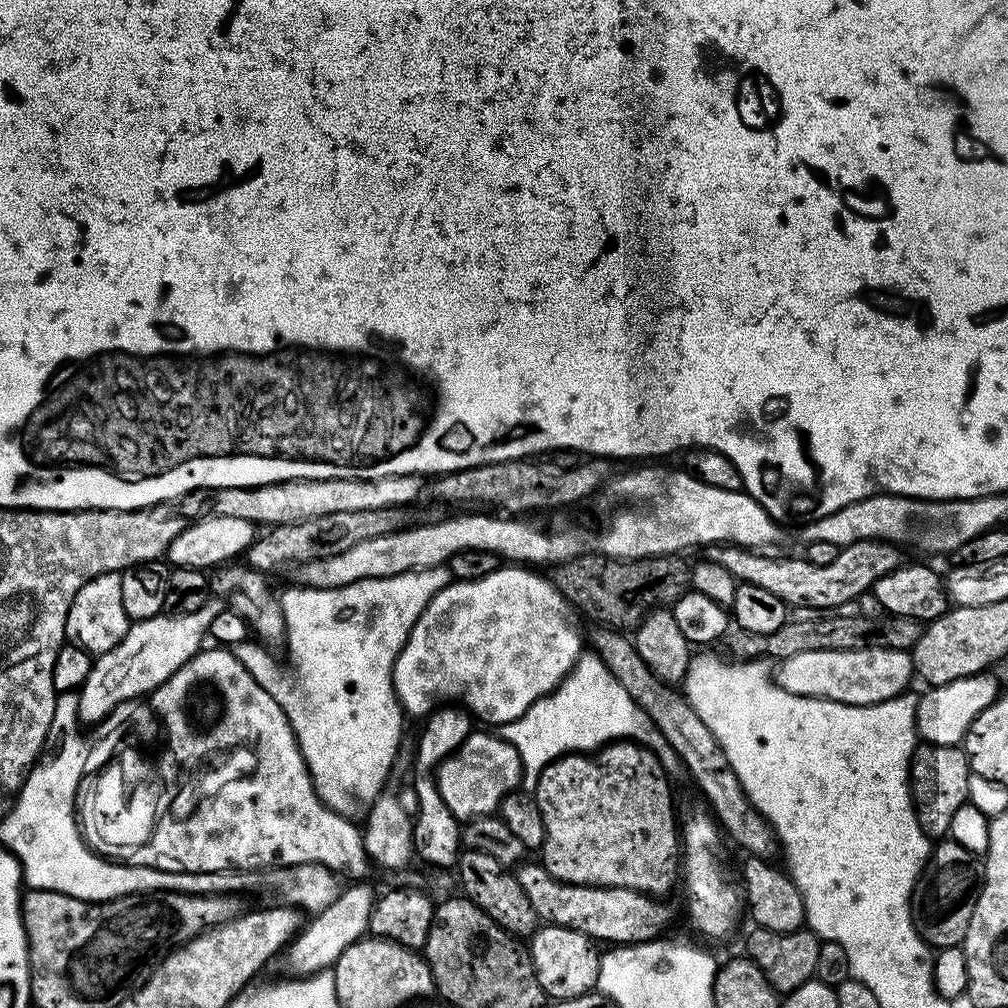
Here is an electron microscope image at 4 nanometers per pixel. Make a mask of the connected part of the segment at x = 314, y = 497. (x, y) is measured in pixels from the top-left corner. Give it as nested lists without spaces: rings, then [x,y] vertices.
[[[387,476],[385,480],[290,480],[266,488],[222,488],[215,493],[211,511],[218,516],[246,518],[259,525],[294,524],[338,511],[408,506],[422,492],[419,476]]]

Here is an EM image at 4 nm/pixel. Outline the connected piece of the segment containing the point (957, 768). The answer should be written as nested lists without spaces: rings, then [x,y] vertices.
[[[924,742],[912,754],[910,787],[916,816],[925,835],[929,838],[944,838],[949,835],[952,819],[968,798],[968,783],[974,775],[968,766],[968,755],[963,747],[952,742]]]

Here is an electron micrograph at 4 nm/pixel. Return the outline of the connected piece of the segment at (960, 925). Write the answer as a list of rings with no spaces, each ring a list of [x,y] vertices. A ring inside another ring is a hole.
[[[948,838],[931,849],[928,863],[912,888],[911,902],[913,926],[925,943],[936,950],[963,945],[983,882],[981,857],[966,846]]]

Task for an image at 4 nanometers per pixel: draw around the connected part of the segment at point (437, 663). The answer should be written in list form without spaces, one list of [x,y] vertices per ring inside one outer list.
[[[501,566],[490,574],[486,574],[477,580],[456,580],[449,582],[445,588],[422,610],[418,622],[408,635],[408,641],[402,646],[398,658],[392,667],[392,685],[396,691],[396,699],[399,700],[401,709],[412,716],[427,717],[437,702],[459,702],[463,707],[472,713],[473,717],[489,720],[492,724],[508,724],[511,720],[519,721],[524,713],[531,709],[535,700],[540,700],[556,691],[561,680],[568,675],[568,671],[576,664],[576,660],[582,655],[580,648],[580,632],[576,629],[576,624],[572,621],[573,605],[567,596],[556,587],[551,579],[539,576],[536,570],[528,566]]]

